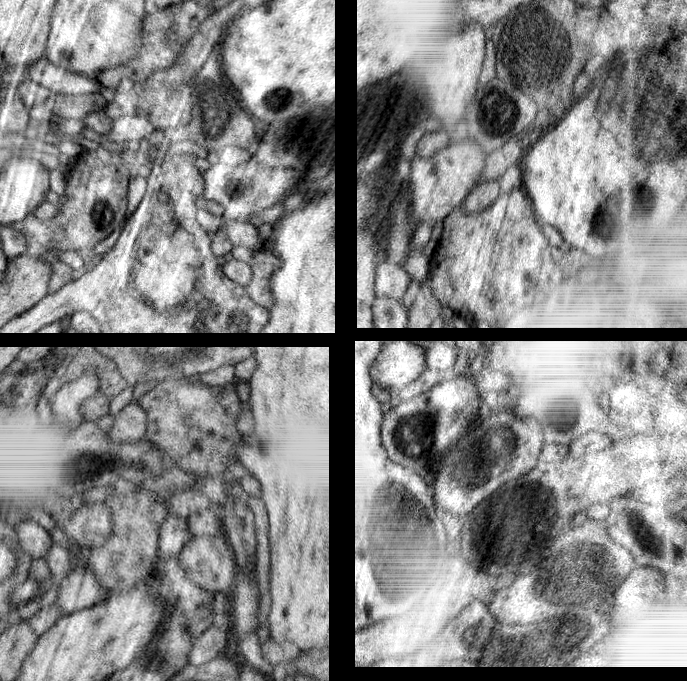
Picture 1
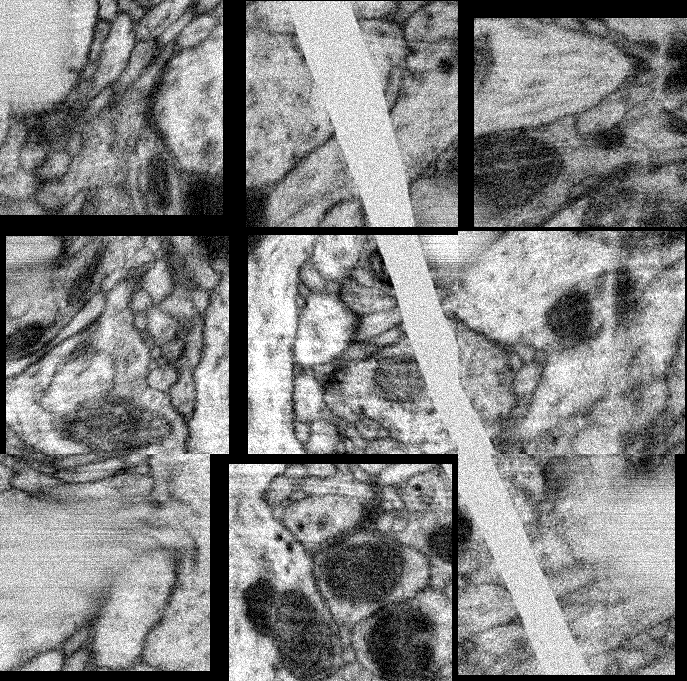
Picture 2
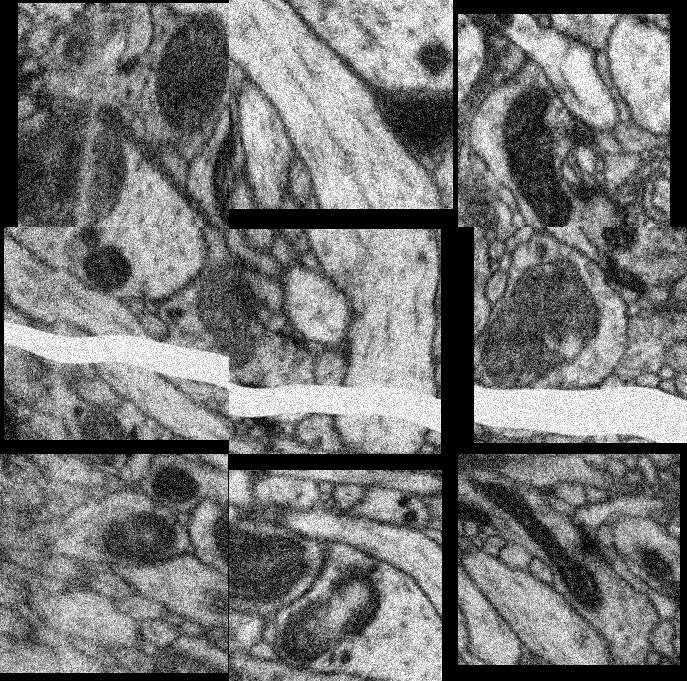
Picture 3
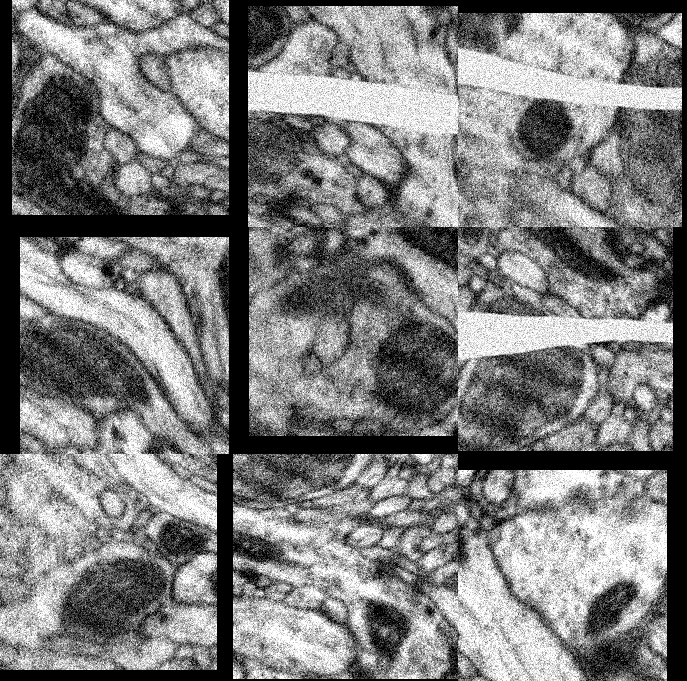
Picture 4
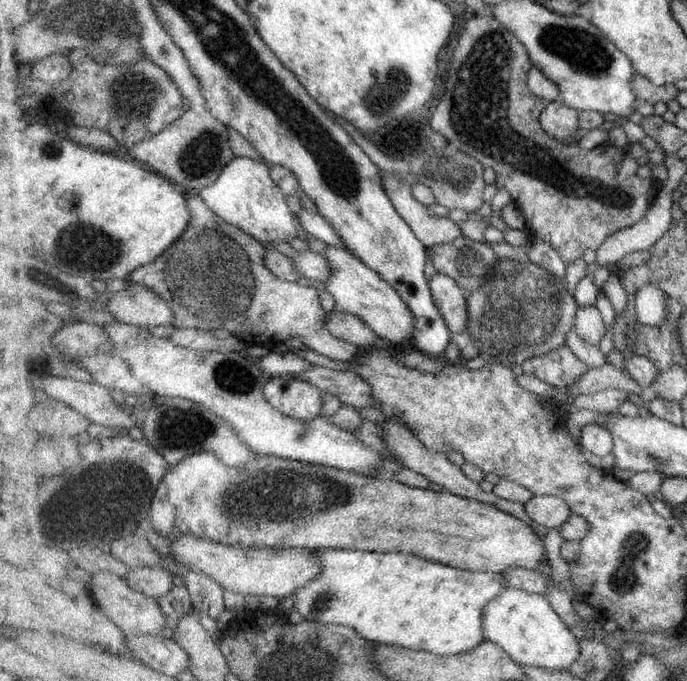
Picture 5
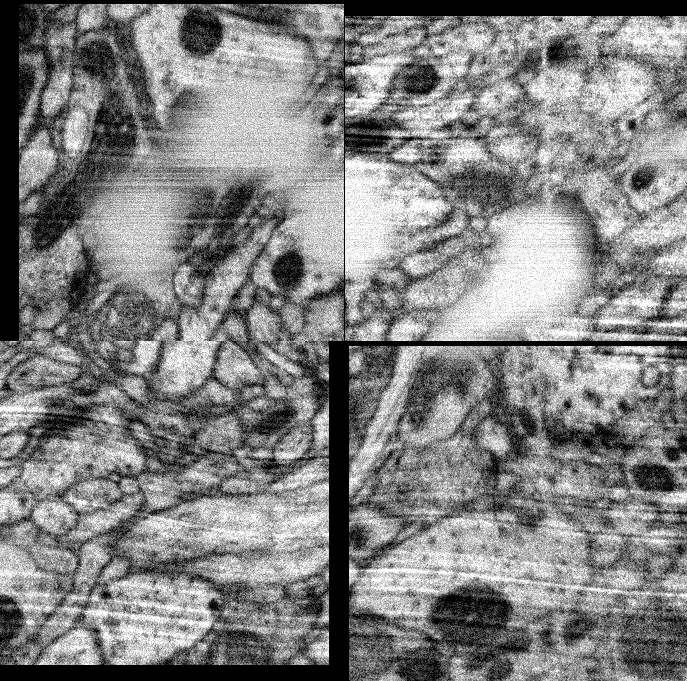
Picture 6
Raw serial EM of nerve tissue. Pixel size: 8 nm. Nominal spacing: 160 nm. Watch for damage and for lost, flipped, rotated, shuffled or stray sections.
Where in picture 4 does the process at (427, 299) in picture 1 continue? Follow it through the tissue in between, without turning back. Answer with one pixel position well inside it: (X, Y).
(252, 540)

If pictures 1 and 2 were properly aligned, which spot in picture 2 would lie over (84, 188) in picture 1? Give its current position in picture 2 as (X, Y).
(19, 312)

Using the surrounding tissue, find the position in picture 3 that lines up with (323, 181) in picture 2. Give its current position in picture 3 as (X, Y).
(269, 38)

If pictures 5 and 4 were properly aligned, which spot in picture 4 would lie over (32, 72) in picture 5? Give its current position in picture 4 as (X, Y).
(303, 361)

